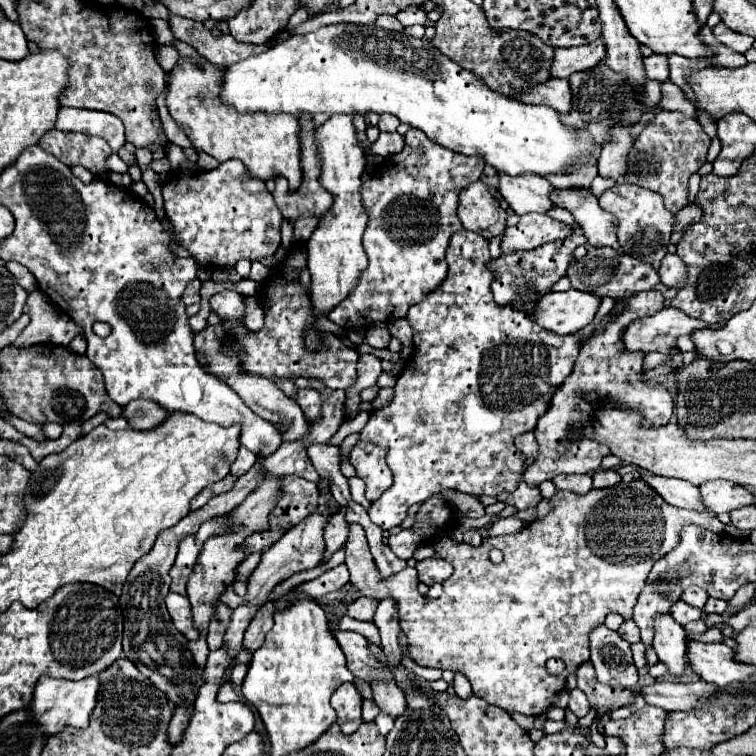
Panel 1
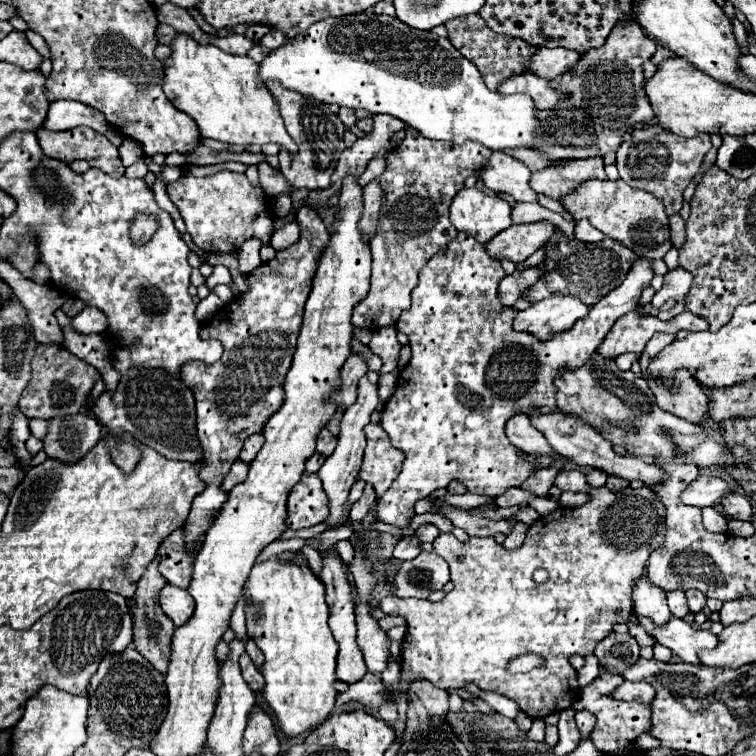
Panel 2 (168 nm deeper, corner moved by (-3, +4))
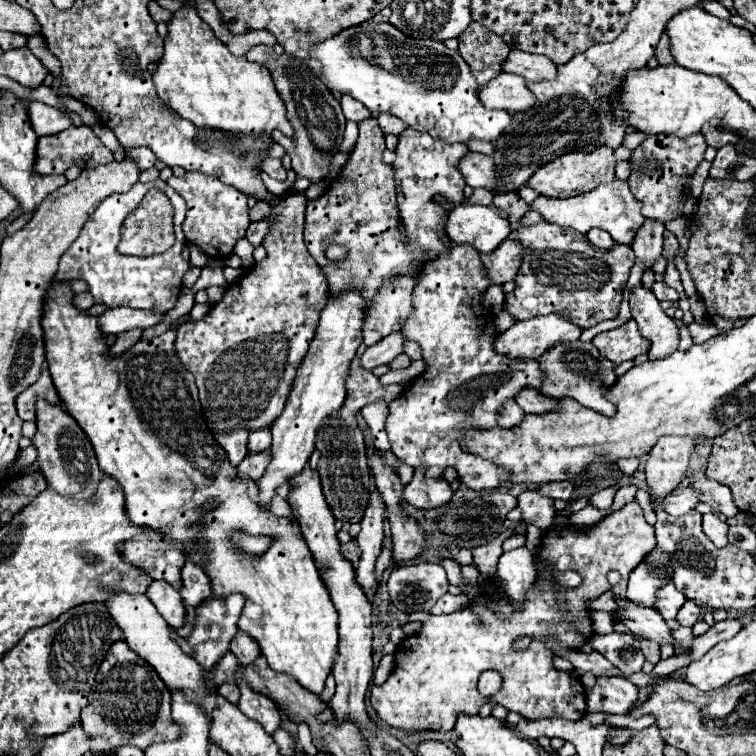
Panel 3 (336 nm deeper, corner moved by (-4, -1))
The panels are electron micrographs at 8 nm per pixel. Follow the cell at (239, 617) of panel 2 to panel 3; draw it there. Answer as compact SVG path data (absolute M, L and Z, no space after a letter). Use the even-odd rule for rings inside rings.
M236 671L236 677L238 677L238 687L240 687L238 709L240 709L246 717L258 721L258 723L266 729L266 733L272 735L272 733L280 727L280 711L278 711L278 707L276 707L268 697L254 693L254 691L244 683L240 671Z

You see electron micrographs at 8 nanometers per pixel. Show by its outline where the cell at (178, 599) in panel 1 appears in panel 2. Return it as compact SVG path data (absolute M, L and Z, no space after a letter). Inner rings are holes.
M167 584L161 594L159 594L159 604L163 608L163 612L173 620L173 624L179 628L183 626L193 610L195 610L195 600L191 598L191 594L187 590L181 590L173 584Z

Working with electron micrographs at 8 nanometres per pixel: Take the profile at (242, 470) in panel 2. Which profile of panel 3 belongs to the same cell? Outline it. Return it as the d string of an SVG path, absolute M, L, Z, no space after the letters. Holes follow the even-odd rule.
M264 451L264 453L248 453L238 469L240 469L240 473L244 477L258 481L264 475L264 465L268 465L268 461L270 461L268 451Z

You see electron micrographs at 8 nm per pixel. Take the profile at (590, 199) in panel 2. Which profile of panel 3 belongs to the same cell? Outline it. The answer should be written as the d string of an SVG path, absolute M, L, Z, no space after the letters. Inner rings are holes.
M614 179L612 183L602 183L594 191L576 195L572 199L550 199L550 197L538 195L534 199L534 203L530 205L530 209L540 213L544 217L544 221L570 227L578 233L588 233L594 227L604 229L612 235L612 239L616 243L626 243L626 245L630 245L634 241L636 231L644 223L644 217L640 213L640 209L642 209L640 201L636 201L636 197L632 197L628 183L620 181L620 179Z

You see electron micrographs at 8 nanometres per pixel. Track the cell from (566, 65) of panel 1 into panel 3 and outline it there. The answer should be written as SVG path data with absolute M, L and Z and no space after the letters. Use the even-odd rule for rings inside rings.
M512 49L504 59L504 71L524 77L526 81L550 81L556 77L556 65L544 55L532 55Z

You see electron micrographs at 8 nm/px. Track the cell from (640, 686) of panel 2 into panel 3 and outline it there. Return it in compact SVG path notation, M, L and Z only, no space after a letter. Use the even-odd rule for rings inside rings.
M596 677L596 685L588 691L588 711L628 713L636 703L638 689L626 677Z

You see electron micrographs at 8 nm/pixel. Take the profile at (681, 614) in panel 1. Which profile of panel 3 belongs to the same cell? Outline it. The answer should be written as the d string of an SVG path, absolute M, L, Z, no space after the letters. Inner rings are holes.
M674 583L664 585L662 589L658 589L656 595L656 611L664 617L664 619L674 619L676 613L680 611L680 607L686 603L684 593L680 593Z

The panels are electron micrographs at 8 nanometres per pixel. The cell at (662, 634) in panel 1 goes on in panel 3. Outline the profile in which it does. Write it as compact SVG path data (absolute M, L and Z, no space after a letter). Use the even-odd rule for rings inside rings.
M658 547L652 549L640 561L640 565L628 577L628 599L634 603L644 603L654 607L656 591L672 581L672 565L668 561L668 553L660 551Z

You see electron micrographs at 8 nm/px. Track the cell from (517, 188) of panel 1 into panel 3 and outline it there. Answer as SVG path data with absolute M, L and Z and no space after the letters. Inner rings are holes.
M466 153L466 157L462 157L458 163L458 171L470 187L492 189L502 185L502 177L500 173L496 173L492 157L480 153Z

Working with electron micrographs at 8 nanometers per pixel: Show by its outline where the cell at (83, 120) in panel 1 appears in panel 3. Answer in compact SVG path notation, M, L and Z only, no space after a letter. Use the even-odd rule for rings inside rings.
M32 101L28 105L28 117L30 117L30 125L38 137L56 135L56 133L72 127L72 121L68 119L66 113L62 113L60 109L54 109L50 105L38 103L38 101Z

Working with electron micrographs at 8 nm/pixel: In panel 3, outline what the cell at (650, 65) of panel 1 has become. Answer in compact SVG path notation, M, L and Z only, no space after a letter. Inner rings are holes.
M664 33L664 35L660 37L660 43L658 43L654 55L658 57L660 65L672 65L672 63L676 63L674 57L672 57L672 53L670 53L670 49L668 49L668 33Z

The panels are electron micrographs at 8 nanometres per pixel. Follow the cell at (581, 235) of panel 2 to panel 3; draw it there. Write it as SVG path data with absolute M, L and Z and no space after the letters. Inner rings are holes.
M592 229L586 237L588 237L588 239L590 239L590 243L592 243L592 245L596 245L598 249L610 249L610 247L614 245L614 241L612 241L610 233L608 233L608 231L602 231L602 229Z

